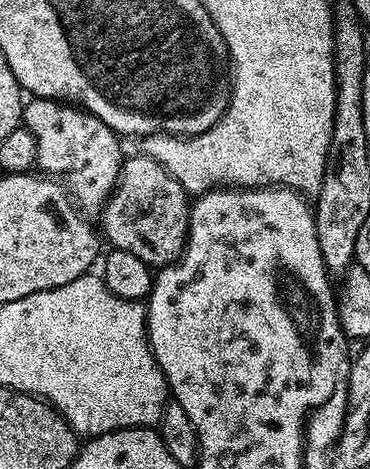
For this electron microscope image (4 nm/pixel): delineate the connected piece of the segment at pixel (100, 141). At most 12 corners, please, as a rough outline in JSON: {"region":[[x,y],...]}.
{"region":[[30,98],[36,166],[82,212],[100,212],[121,139],[99,117]]}

